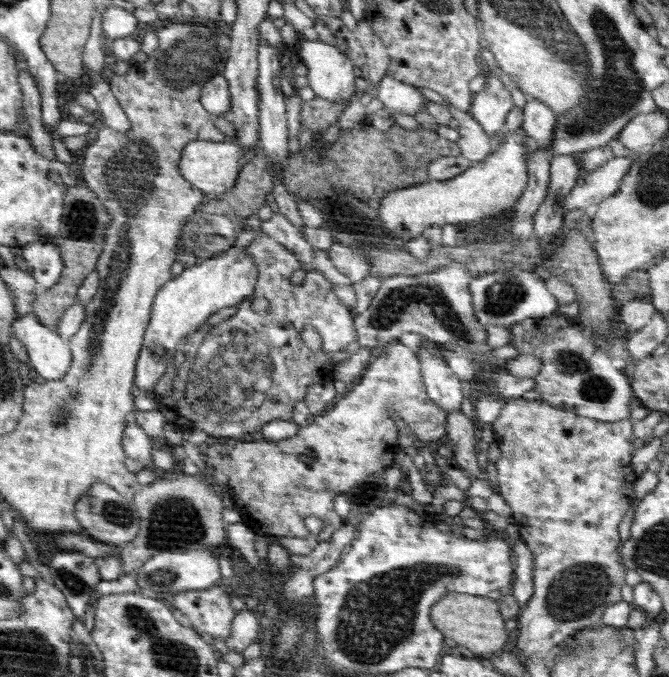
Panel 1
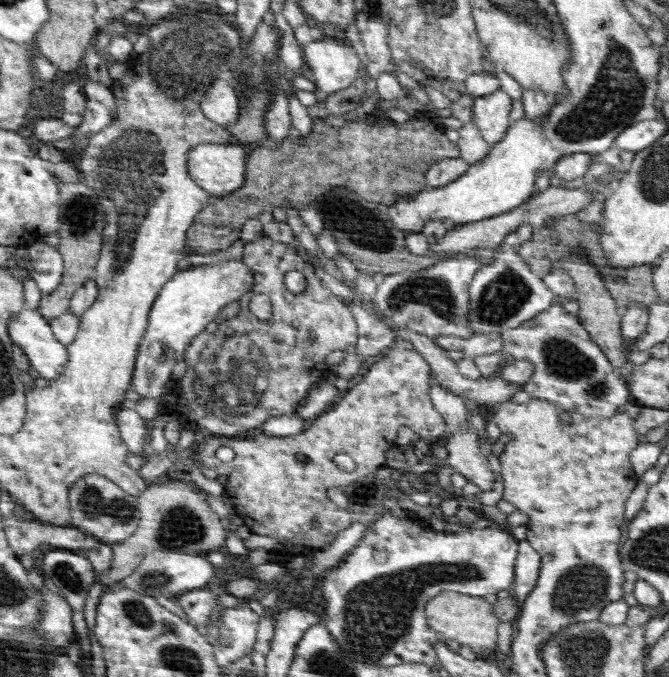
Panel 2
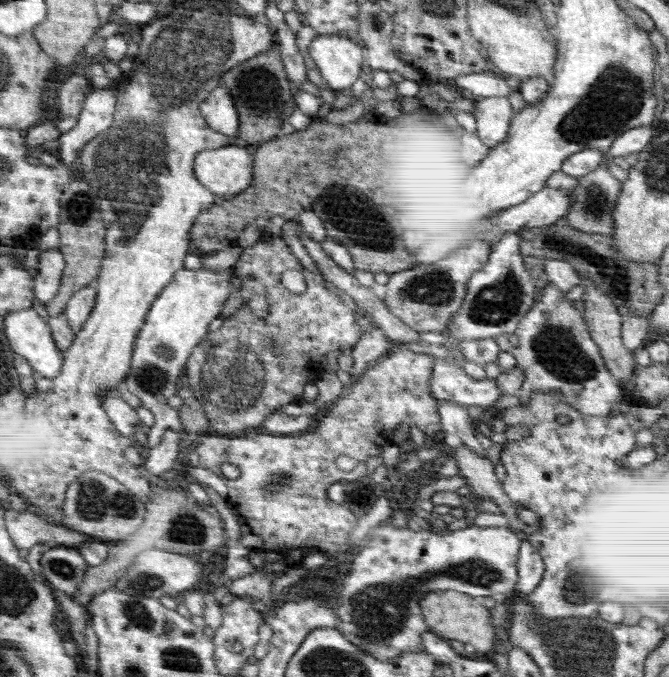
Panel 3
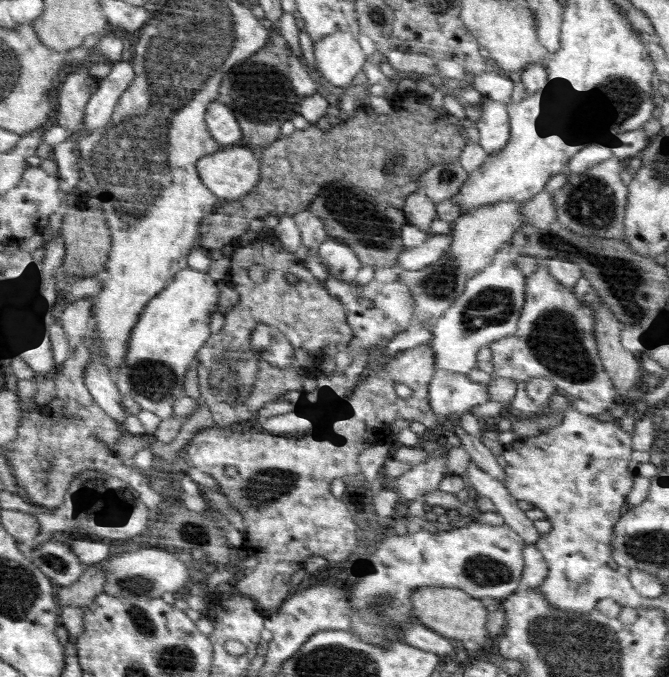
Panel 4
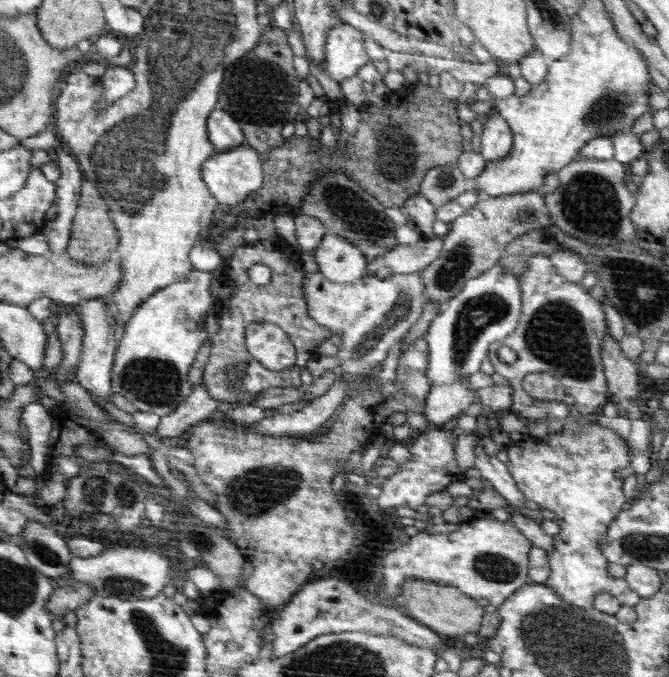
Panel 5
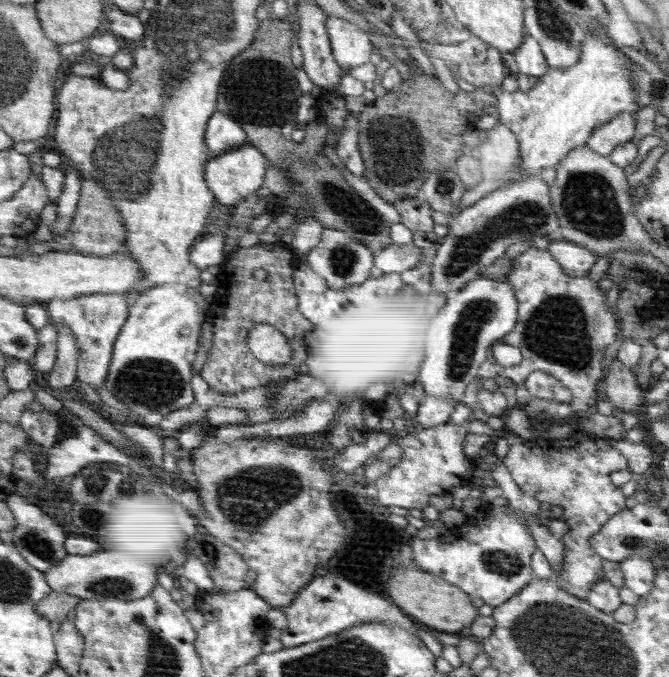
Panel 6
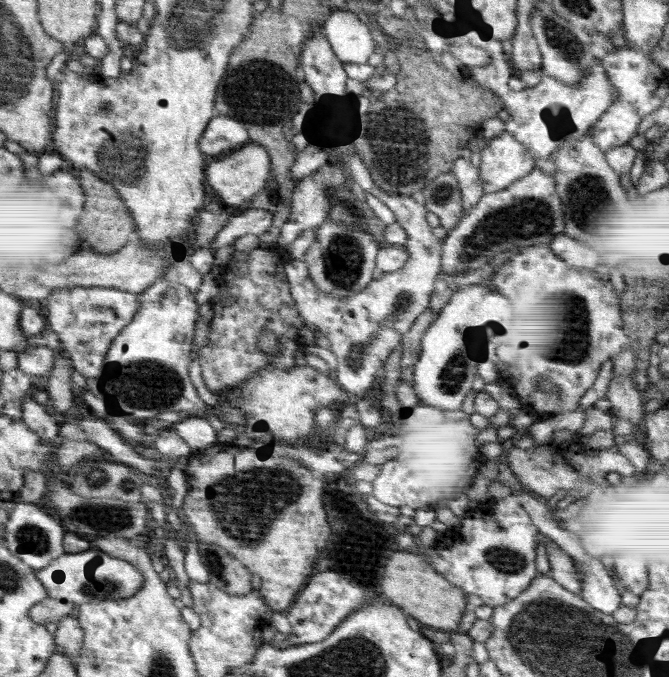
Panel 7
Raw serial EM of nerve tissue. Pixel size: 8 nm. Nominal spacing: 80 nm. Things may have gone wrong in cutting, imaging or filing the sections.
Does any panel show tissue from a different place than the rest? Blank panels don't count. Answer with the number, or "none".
none

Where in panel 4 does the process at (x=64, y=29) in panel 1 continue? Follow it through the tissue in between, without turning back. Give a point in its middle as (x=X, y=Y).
(x=73, y=12)

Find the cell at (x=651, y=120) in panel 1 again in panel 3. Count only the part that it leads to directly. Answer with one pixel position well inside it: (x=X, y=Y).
(x=633, y=142)

